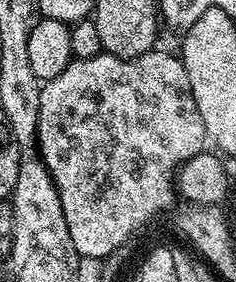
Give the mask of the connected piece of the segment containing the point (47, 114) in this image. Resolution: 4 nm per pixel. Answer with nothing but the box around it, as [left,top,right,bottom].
[37,49,207,261]

